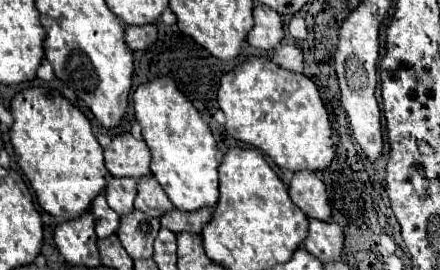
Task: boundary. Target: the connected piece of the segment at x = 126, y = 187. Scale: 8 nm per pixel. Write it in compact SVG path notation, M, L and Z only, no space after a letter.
M108 174L106 178L106 200L108 206L116 214L128 214L134 208L134 196L136 196L136 180L134 178L116 178Z

